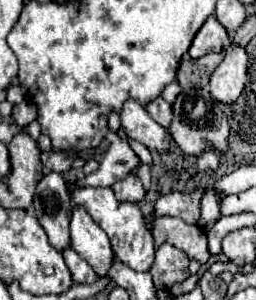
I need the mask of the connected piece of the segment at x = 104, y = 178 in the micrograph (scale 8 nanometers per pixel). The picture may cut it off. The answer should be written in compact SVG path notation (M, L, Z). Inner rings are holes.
M111 130L107 132L105 138L111 140L109 150L105 152L99 168L93 174L75 182L79 188L85 188L85 186L95 186L95 188L97 186L113 186L113 182L125 178L125 174L133 172L139 166L139 158L135 156L135 152L129 148L129 144L125 140L121 140Z

